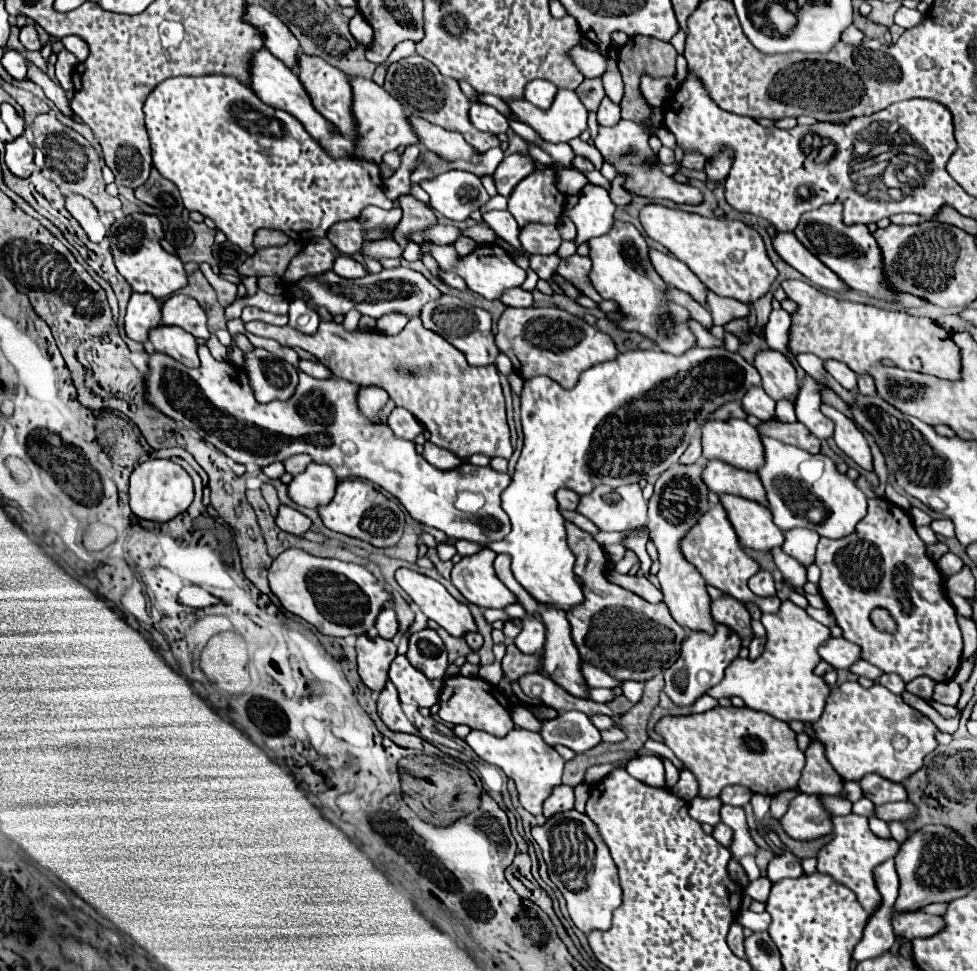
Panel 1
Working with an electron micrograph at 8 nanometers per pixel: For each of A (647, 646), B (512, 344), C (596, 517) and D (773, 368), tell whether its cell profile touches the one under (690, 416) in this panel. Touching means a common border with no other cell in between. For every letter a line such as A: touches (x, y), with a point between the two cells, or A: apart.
A: touches (571, 551)
B: touches (578, 378)
C: touches (609, 486)
D: touches (758, 373)

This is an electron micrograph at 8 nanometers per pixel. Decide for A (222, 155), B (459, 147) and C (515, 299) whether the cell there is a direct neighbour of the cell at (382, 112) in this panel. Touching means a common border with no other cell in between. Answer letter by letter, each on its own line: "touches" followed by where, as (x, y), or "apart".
A: touches (365, 160)
B: touches (412, 128)
C: apart

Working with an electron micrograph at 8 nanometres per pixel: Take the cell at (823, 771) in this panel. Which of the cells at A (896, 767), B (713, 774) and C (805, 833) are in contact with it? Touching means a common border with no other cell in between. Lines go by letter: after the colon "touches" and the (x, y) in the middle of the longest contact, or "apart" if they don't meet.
A: touches (829, 762)
B: touches (802, 770)
C: touches (810, 793)

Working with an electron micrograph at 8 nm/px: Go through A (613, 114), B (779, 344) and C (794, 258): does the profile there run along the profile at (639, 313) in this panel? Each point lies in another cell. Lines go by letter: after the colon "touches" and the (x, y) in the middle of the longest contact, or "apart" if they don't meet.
A: apart
B: apart
C: apart

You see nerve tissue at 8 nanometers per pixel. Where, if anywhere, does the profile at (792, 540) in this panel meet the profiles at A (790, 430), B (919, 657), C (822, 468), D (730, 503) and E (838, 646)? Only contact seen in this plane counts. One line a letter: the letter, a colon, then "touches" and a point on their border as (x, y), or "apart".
A: apart
B: touches (815, 549)
C: touches (804, 527)
D: touches (784, 538)
E: apart

